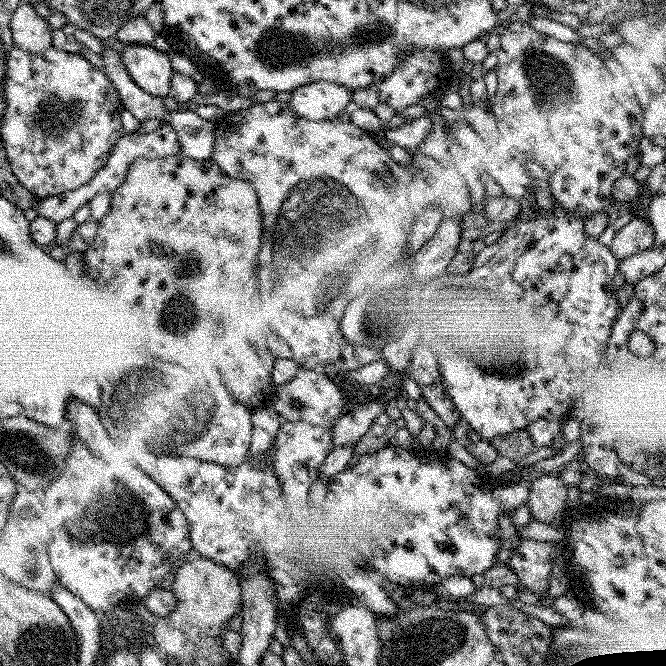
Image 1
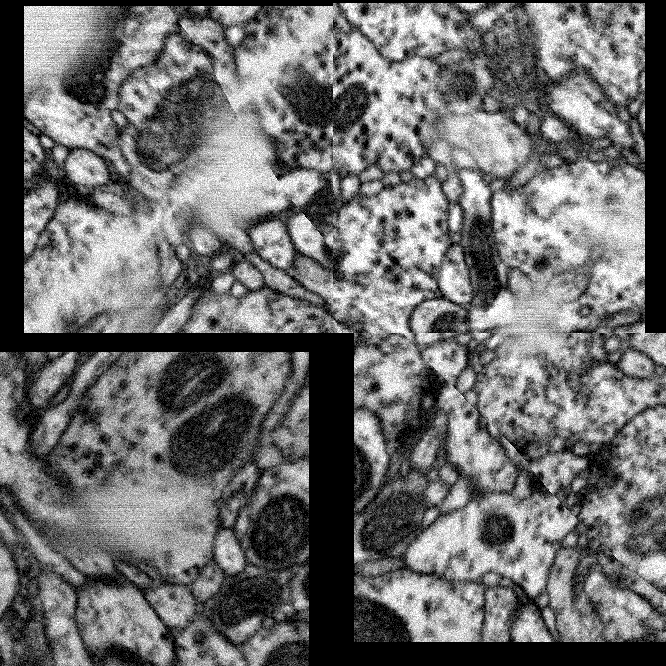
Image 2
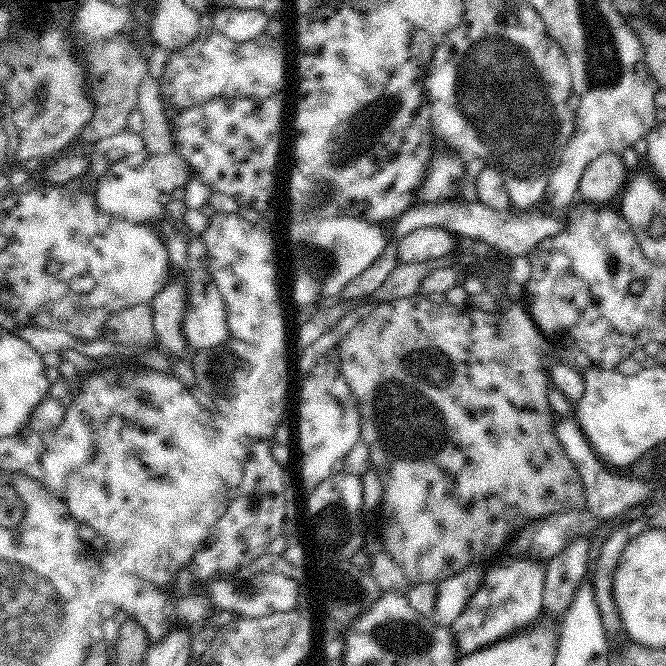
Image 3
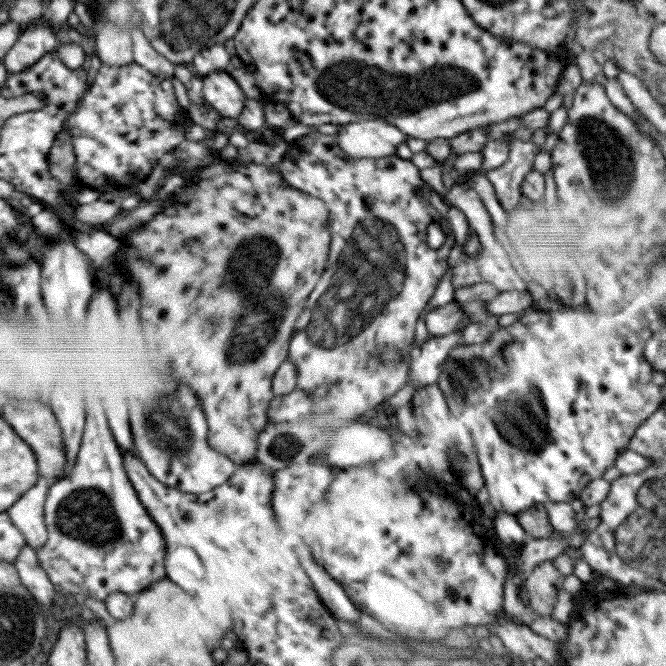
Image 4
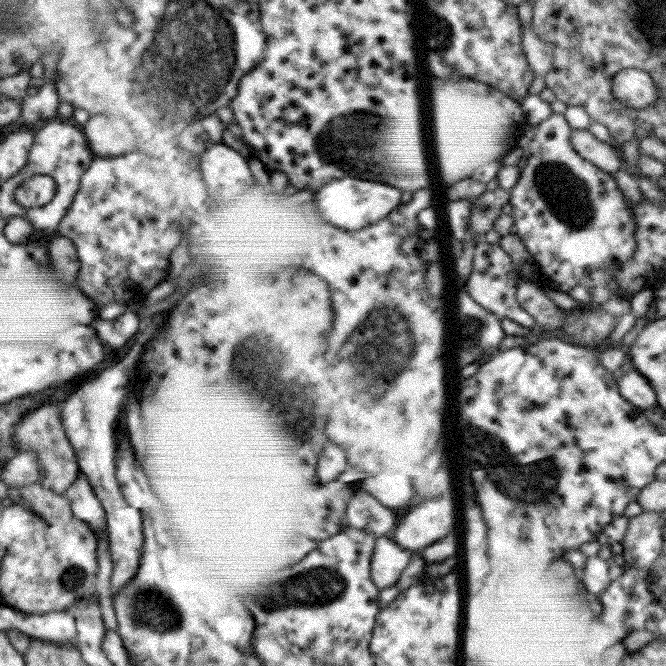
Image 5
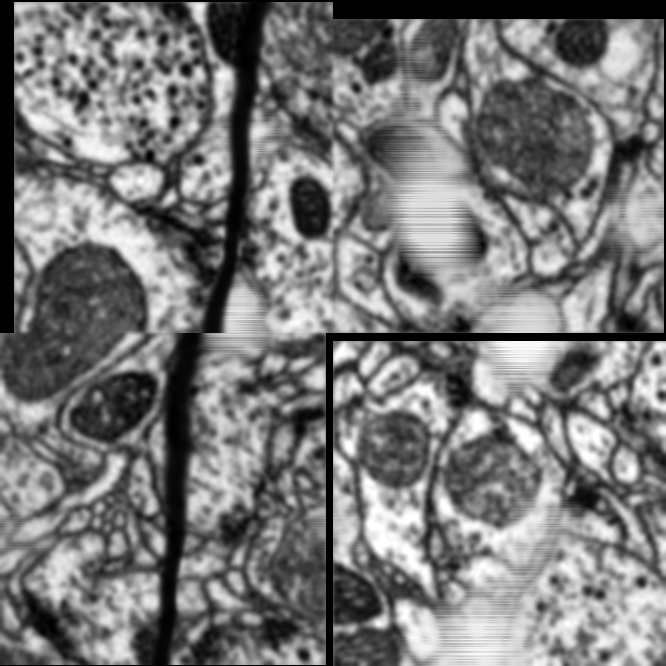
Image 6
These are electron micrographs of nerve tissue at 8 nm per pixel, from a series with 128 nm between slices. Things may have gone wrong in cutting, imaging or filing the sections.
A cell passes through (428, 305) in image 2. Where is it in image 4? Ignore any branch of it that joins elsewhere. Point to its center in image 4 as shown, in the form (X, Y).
(494, 267)

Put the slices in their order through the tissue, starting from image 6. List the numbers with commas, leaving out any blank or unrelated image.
6, 1, 4, 5, 3, 2

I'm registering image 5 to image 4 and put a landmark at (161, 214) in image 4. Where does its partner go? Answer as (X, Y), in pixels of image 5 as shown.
(174, 324)

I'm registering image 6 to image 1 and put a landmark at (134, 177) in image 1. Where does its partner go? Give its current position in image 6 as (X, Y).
(558, 556)

